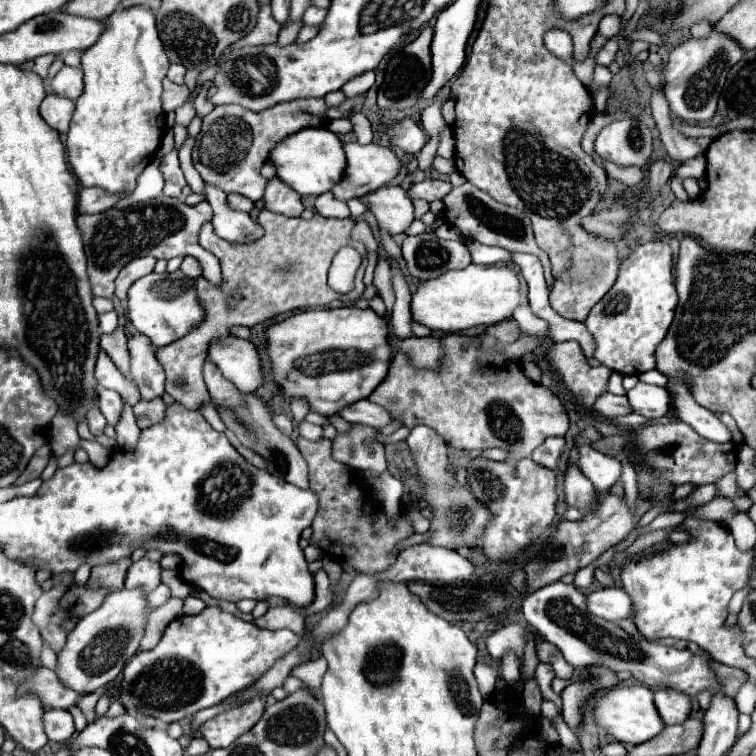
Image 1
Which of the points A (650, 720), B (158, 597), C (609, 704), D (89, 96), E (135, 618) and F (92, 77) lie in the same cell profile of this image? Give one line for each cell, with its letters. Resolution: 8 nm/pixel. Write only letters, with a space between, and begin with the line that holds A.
A C
B
D F
E

